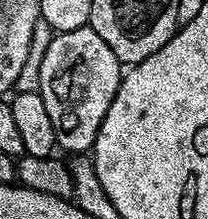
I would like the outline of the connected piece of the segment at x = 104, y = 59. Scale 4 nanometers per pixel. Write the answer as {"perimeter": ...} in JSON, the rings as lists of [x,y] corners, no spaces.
{"perimeter":[[[90,25],[76,30],[64,30],[56,33],[51,39],[49,49],[45,51],[45,60],[41,60],[41,84],[38,94],[45,100],[45,109],[49,111],[49,120],[53,124],[55,141],[60,151],[67,150],[68,155],[86,154],[94,147],[97,132],[101,128],[101,120],[105,120],[105,112],[109,112],[109,104],[113,104],[113,96],[117,96],[121,63],[118,56],[93,32]]]}

